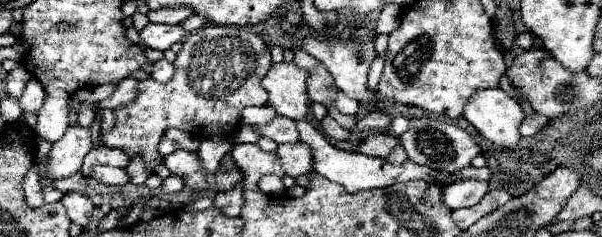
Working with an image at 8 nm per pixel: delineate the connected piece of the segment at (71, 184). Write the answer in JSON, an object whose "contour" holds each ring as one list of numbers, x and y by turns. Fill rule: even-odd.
{"contour":[[75,173,73,177,67,177,67,179,61,179,57,183,53,183,53,187,61,193,67,193,67,191,81,191,83,187,87,185,87,179,81,175,81,173]]}

